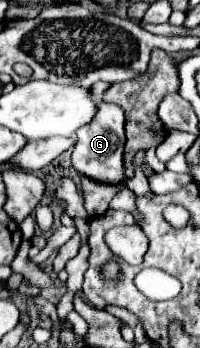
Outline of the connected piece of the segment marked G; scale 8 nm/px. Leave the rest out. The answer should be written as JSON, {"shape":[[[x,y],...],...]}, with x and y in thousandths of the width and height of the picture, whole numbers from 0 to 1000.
{"shape":[[[480,296],[480,330],[460,348],[380,376],[380,417],[360,434],[360,474],[390,497],[440,503],[480,520],[540,520],[540,526],[610,526],[630,520],[620,503],[620,468],[610,468],[610,440],[620,440],[620,313],[570,302],[570,296]]]}

